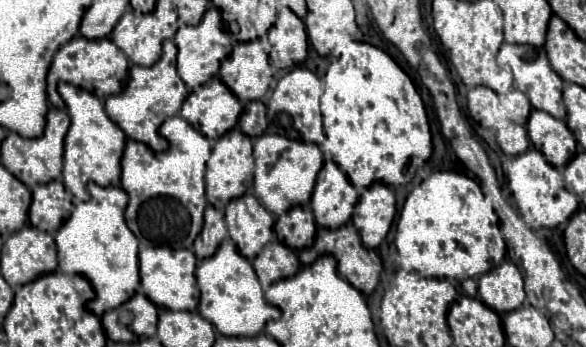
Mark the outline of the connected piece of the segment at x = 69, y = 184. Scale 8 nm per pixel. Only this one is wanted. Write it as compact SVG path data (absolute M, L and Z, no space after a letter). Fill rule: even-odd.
M58 83L58 93L66 101L68 115L72 119L72 125L64 141L64 171L62 171L64 185L76 202L87 201L89 195L86 185L88 182L98 183L102 187L120 185L120 175L122 175L120 161L122 161L124 147L126 147L126 135L106 115L102 101L94 93L74 87L70 83Z

